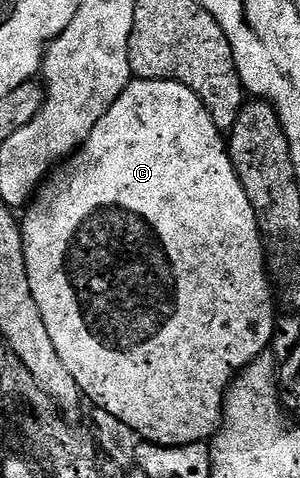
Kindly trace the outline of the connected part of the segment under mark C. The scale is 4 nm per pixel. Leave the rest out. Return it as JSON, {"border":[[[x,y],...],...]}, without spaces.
{"border":[[[133,78],[125,91],[118,97],[118,101],[114,101],[114,105],[110,105],[110,109],[104,114],[102,121],[98,121],[98,125],[94,125],[94,130],[90,133],[90,137],[86,137],[83,147],[75,155],[59,164],[49,174],[48,178],[40,184],[34,198],[27,204],[24,213],[24,219],[22,215],[22,234],[30,293],[34,293],[34,301],[38,301],[38,309],[42,309],[42,321],[46,321],[50,341],[54,341],[54,349],[58,349],[58,357],[62,357],[62,365],[66,365],[66,369],[70,369],[70,377],[74,377],[74,381],[79,385],[81,396],[87,402],[89,399],[93,403],[91,405],[93,408],[106,413],[114,413],[114,417],[118,417],[118,421],[126,421],[126,425],[130,425],[130,429],[134,429],[140,435],[141,440],[156,443],[158,446],[188,446],[194,445],[195,442],[211,440],[212,436],[220,429],[224,417],[224,396],[227,395],[232,380],[245,367],[249,367],[258,356],[269,350],[268,346],[272,343],[272,334],[276,331],[278,303],[274,298],[274,288],[268,274],[266,248],[264,239],[260,235],[260,226],[258,225],[258,217],[254,213],[254,205],[250,205],[250,197],[246,197],[246,189],[242,189],[242,181],[238,181],[238,173],[234,169],[232,158],[228,156],[228,144],[225,136],[218,129],[218,125],[214,125],[214,117],[210,117],[206,105],[202,105],[199,97],[190,89],[186,89],[186,85],[182,85],[178,81]]]}

